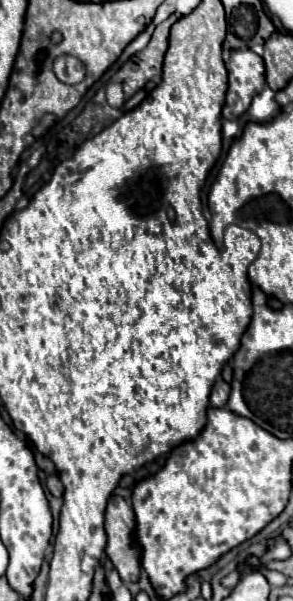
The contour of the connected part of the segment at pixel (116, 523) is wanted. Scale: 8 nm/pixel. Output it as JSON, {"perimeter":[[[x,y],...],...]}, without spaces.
{"perimeter":[[[111,496],[105,510],[105,532],[107,546],[105,554],[113,562],[123,582],[133,582],[139,578],[139,548],[133,546],[135,514],[133,508],[121,496]]]}

